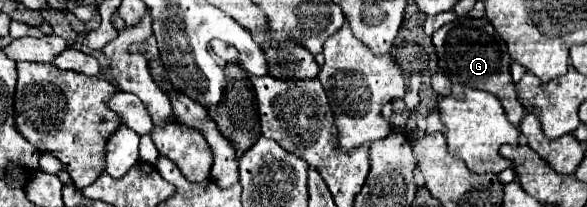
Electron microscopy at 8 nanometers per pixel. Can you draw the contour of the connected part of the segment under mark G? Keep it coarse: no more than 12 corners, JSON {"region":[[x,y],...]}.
{"region":[[486,17],[432,35],[452,83],[496,95],[520,123],[512,57]]}

